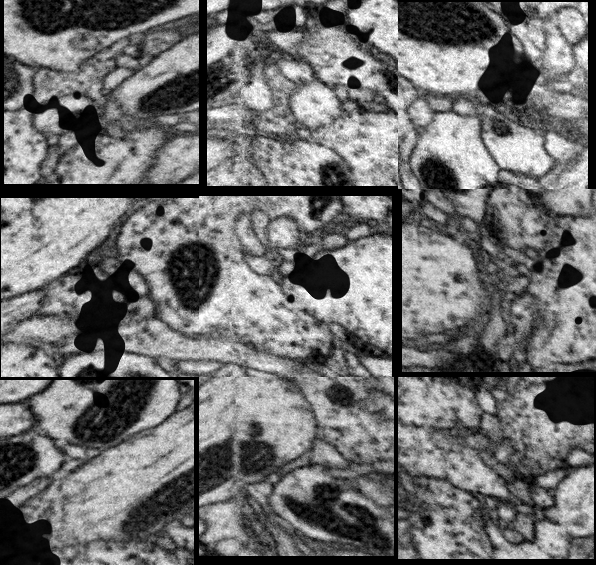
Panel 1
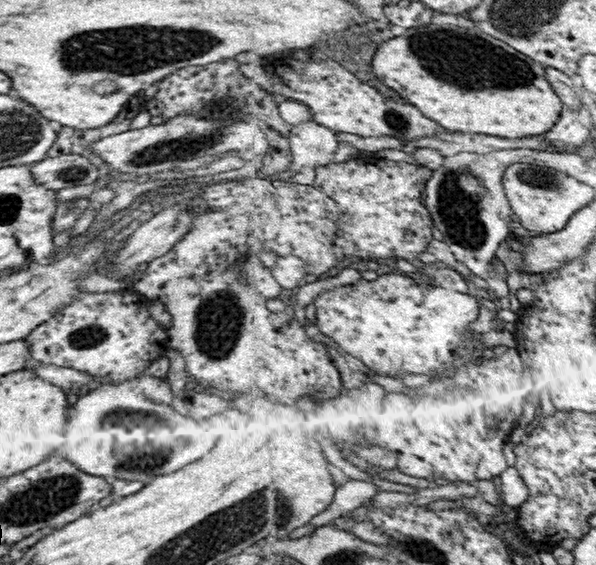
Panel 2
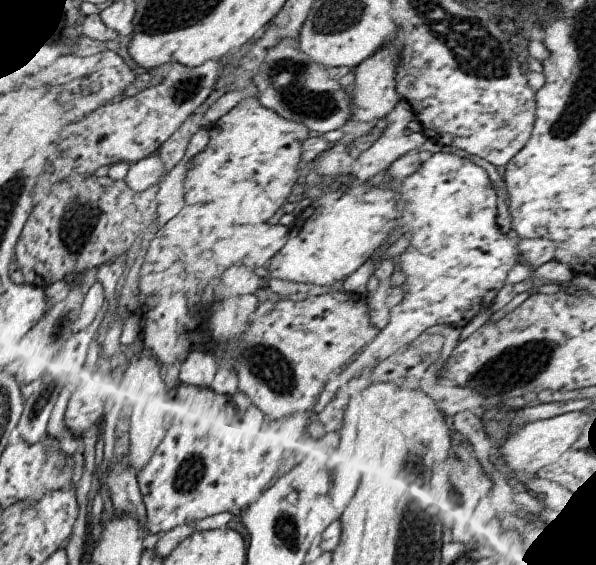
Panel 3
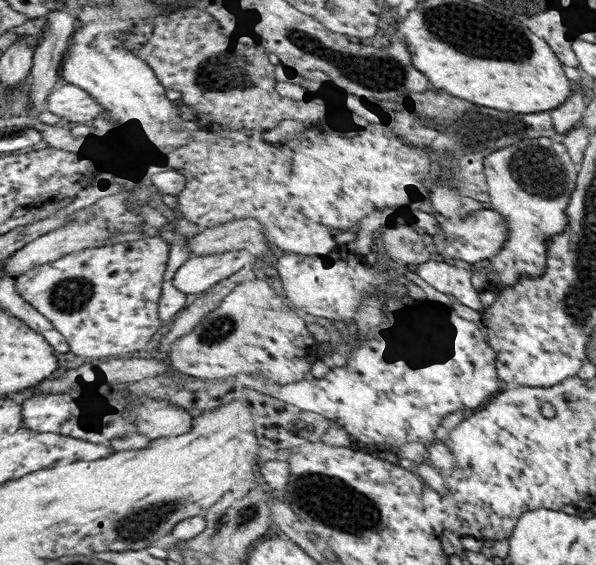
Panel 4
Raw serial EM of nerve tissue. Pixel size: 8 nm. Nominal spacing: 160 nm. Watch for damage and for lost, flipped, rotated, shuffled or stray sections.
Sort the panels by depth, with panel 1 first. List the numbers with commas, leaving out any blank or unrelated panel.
1, 2, 3, 4

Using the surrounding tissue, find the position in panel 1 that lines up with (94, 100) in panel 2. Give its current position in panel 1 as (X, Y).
(76, 53)

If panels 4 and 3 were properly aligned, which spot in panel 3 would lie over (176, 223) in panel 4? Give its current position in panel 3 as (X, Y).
(175, 348)

